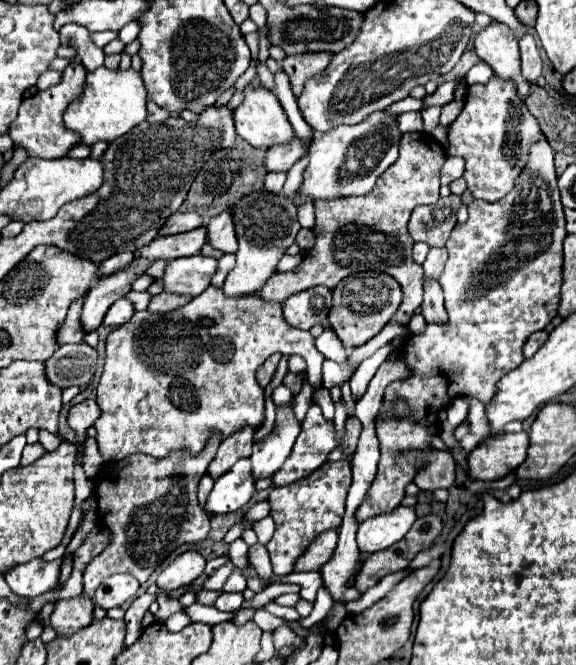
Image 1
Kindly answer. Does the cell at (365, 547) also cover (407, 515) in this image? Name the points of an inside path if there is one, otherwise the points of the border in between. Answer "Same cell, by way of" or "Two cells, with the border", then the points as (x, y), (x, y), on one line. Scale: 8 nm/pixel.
Same cell, by way of (397, 531)

